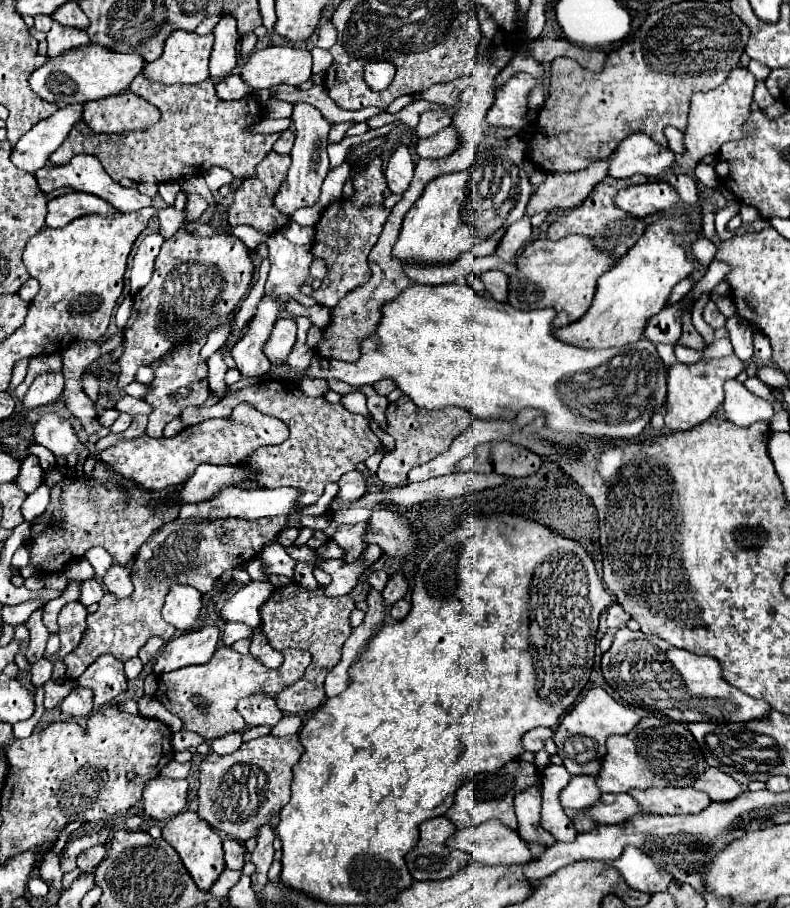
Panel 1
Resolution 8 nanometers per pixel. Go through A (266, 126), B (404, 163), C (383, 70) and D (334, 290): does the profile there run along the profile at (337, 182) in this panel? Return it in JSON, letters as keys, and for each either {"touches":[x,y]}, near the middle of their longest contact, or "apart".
{"A":"apart","B":"apart","C":"apart","D":{"touches":[333,201]}}

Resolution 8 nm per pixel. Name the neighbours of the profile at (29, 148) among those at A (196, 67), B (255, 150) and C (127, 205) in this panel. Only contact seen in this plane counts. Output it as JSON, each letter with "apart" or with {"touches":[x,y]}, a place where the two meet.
{"A":"apart","B":{"touches":[64,139]},"C":{"touches":[40,168]}}

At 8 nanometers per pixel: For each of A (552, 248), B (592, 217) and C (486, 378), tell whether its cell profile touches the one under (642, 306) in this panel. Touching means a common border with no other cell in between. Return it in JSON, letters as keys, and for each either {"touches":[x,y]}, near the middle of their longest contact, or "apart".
{"A":{"touches":[590,302]},"B":{"touches":[633,245]},"C":{"touches":[592,348]}}

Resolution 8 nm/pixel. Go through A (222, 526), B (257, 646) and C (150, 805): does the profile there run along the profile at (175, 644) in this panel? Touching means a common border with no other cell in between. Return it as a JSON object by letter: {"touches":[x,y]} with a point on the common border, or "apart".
{"A":{"touches":[171,637]},"B":"apart","C":"apart"}

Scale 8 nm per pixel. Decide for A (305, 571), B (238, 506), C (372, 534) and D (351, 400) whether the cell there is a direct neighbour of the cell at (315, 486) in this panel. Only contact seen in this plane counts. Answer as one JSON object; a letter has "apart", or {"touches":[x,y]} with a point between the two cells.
{"A":"apart","B":{"touches":[279,487]},"C":"apart","D":{"touches":[352,412]}}

